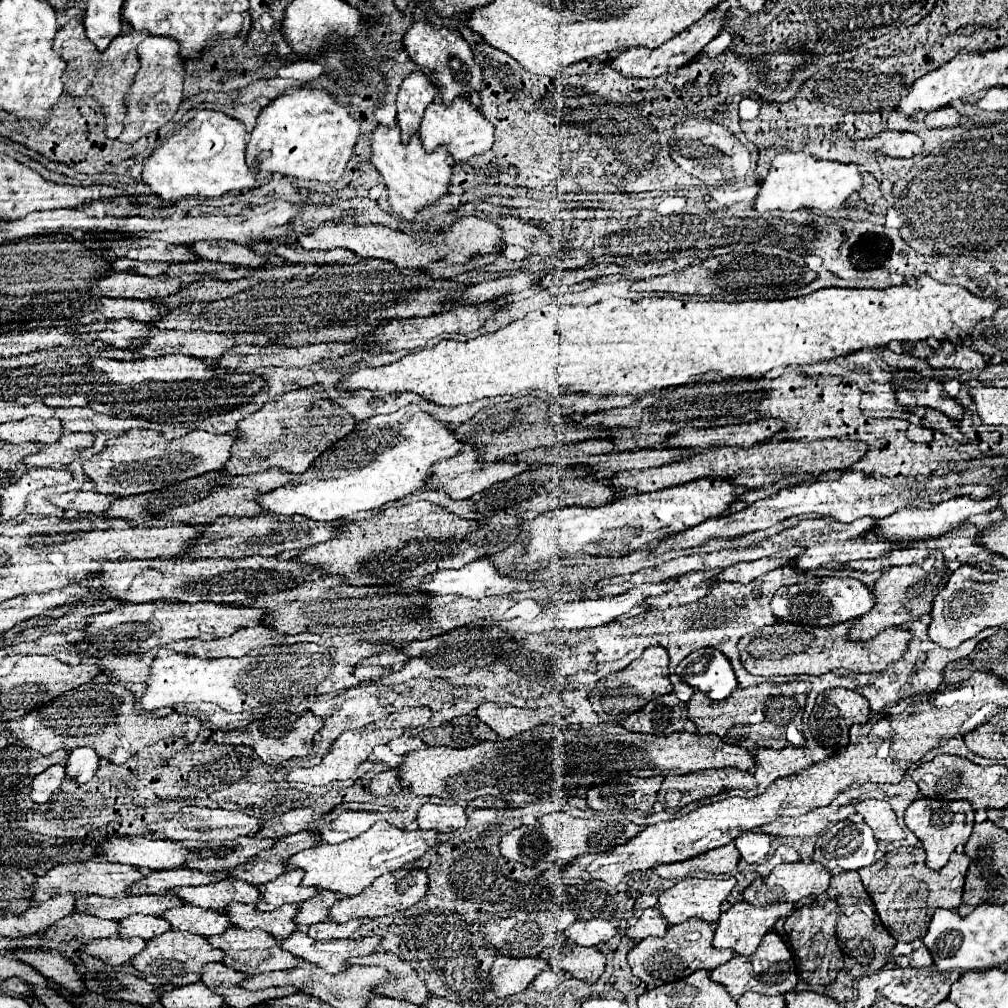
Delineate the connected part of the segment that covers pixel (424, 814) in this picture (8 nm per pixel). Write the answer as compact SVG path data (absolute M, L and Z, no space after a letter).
M425 803L417 813L419 829L439 831L439 833L453 833L465 827L467 815L465 809L451 809L447 805L429 805Z

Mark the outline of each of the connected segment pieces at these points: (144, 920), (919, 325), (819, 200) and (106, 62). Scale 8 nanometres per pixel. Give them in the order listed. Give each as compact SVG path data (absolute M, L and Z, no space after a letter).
M129 915L119 921L121 931L117 933L121 939L127 937L141 937L145 941L163 935L171 929L171 925L163 917L151 917L151 915Z
M931 277L915 279L917 287L899 285L889 289L821 289L797 299L783 301L679 301L673 297L657 297L651 301L621 303L615 307L613 301L599 301L595 305L567 305L557 313L555 307L545 305L523 319L513 321L501 331L481 335L471 341L441 341L435 347L415 351L397 363L373 369L357 369L337 383L343 397L353 395L359 389L403 393L411 391L421 395L425 401L445 407L473 403L483 397L515 395L517 391L545 391L551 397L565 393L581 393L593 397L615 397L615 395L643 395L653 389L731 381L731 379L757 379L767 371L785 365L813 365L823 361L835 361L861 349L885 347L891 341L923 341L935 337L937 341L957 343L961 335L967 335L981 319L987 319L997 311L997 299L973 297L959 285L933 283Z
M779 153L771 167L769 175L759 181L759 195L753 203L757 213L765 211L797 211L797 209L837 209L843 207L849 195L859 191L861 187L861 169L859 165L843 165L837 161L817 161L805 153Z
M71 19L63 29L57 31L53 49L63 57L63 61L67 63L61 83L63 83L63 91L67 95L81 95L81 97L91 97L99 103L99 107L103 109L105 115L105 125L107 125L107 137L109 139L117 139L119 131L123 129L123 97L127 95L135 71L139 71L139 59L135 55L135 47L137 43L141 43L147 37L145 31L129 31L125 35L117 35L115 41L111 41L111 45L107 47L107 51L99 53L93 43L89 43L89 39L85 37L85 29L79 21Z

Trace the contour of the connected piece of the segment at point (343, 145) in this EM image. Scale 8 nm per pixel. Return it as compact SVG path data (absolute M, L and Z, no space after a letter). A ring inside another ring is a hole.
M293 89L271 101L261 111L257 125L249 137L245 157L247 165L255 167L257 171L331 183L343 175L357 137L359 121L349 117L347 109L339 105L331 95L327 95L325 91ZM263 151L269 151L271 155L257 163L257 157Z

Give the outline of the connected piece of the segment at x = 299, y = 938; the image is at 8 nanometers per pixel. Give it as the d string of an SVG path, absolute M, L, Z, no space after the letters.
M293 931L287 939L279 939L279 945L293 953L295 957L315 963L327 973L339 973L349 967L349 957L363 957L377 951L381 943L379 937L365 937L365 939L337 939L337 941L317 941L311 939L307 933Z

